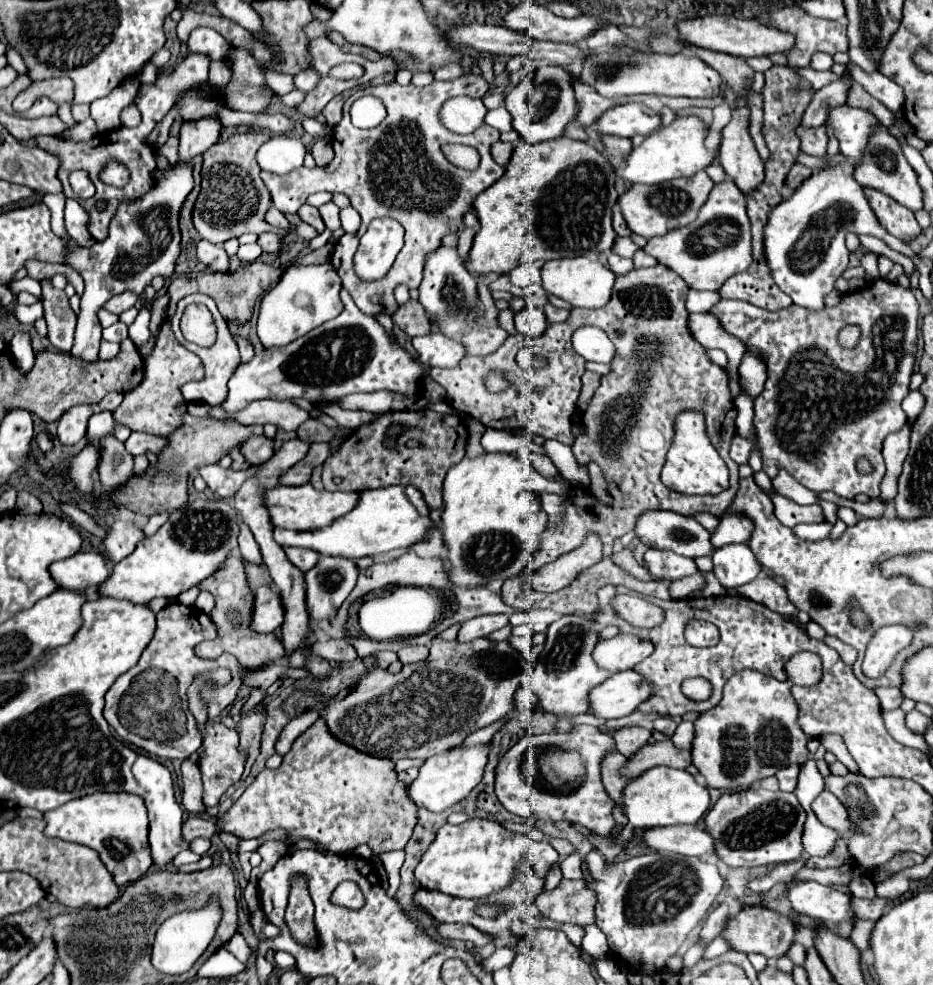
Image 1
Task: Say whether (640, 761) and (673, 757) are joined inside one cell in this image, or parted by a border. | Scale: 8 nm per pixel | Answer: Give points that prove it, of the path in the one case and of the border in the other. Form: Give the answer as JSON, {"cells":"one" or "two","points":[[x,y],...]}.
{"cells":"one","points":[[657,758]]}

